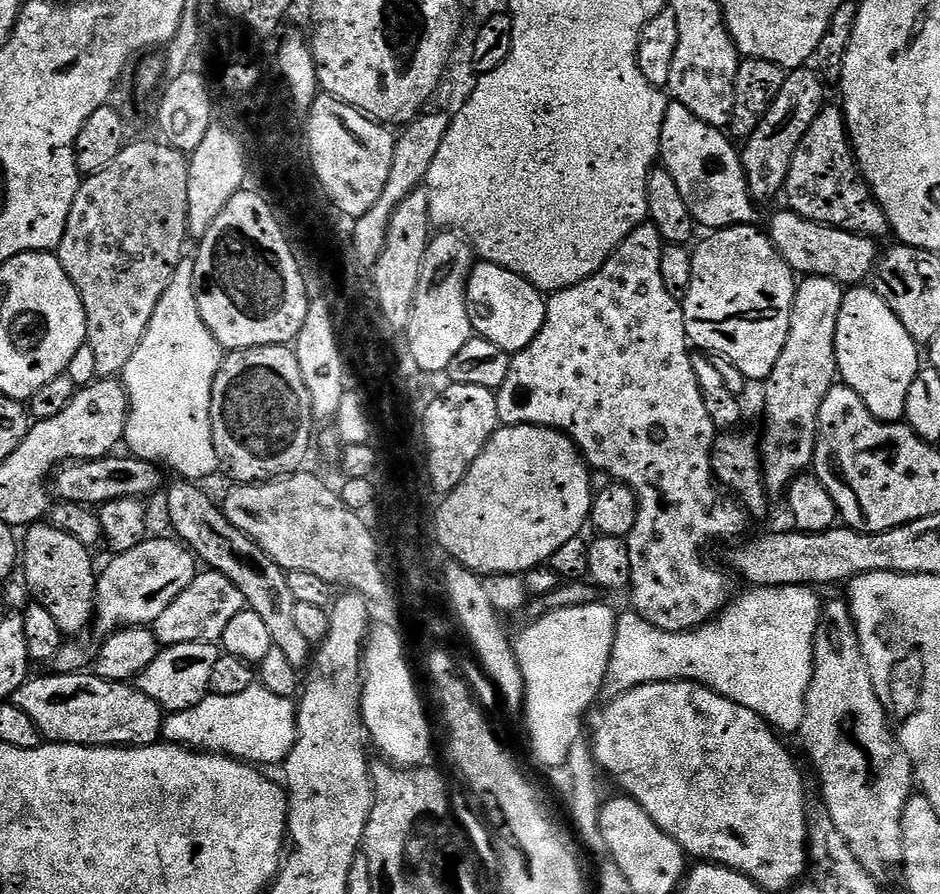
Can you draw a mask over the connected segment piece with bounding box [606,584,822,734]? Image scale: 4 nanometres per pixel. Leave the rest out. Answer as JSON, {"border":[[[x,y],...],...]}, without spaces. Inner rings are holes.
{"border":[[[788,584],[784,588],[753,587],[751,590],[748,590],[745,596],[737,595],[719,616],[709,620],[708,623],[700,628],[692,629],[690,632],[667,632],[666,630],[658,630],[654,626],[650,626],[650,622],[646,622],[642,619],[635,610],[627,610],[628,612],[621,611],[616,618],[614,650],[610,658],[608,678],[606,681],[607,695],[609,697],[619,696],[620,693],[628,692],[631,688],[637,688],[643,684],[653,684],[654,682],[692,680],[696,684],[705,684],[707,688],[714,689],[719,696],[724,696],[726,699],[732,700],[736,704],[741,704],[750,710],[754,710],[754,714],[758,714],[762,719],[767,720],[777,733],[799,733],[800,727],[802,726],[802,718],[804,717],[804,707],[806,706],[806,694],[810,690],[810,682],[814,674],[814,644],[816,642],[816,635],[818,634],[820,613],[822,611],[822,599],[820,600],[820,596],[816,592],[819,591],[798,584]]]}

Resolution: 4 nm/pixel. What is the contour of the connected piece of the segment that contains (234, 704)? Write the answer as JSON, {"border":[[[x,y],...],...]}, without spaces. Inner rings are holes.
{"border":[[[254,682],[250,690],[242,690],[242,694],[229,696],[208,695],[198,706],[190,710],[182,710],[165,715],[163,739],[170,744],[178,744],[181,748],[191,748],[202,752],[219,752],[222,756],[232,756],[235,760],[243,760],[253,766],[264,764],[283,765],[288,759],[290,750],[296,741],[296,709],[292,700],[278,698],[278,694],[270,694],[259,682]]]}

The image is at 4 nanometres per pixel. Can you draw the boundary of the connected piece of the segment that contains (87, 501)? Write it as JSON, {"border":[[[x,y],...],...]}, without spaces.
{"border":[[[109,454],[97,460],[78,460],[56,469],[50,488],[57,501],[81,506],[109,504],[118,498],[148,498],[160,488],[160,472],[151,460],[142,460],[131,454]]]}

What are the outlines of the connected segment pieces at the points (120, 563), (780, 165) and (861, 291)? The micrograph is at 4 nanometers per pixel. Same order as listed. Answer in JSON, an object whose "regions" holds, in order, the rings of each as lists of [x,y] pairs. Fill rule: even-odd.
{"regions":[[[[179,539],[143,540],[134,550],[113,555],[112,561],[99,573],[96,581],[95,627],[100,627],[104,634],[115,632],[117,628],[138,628],[151,626],[194,582],[198,571],[198,560],[195,555]]],[[[812,66],[791,69],[785,75],[782,90],[778,90],[778,98],[760,119],[754,134],[750,134],[743,141],[740,160],[751,197],[756,202],[772,200],[783,193],[794,150],[798,150],[798,142],[802,142],[806,130],[810,130],[810,122],[814,122],[814,118],[818,118],[818,114],[826,106],[825,81],[817,69],[816,72]]],[[[852,286],[845,291],[842,298],[842,310],[838,310],[838,330],[836,331],[836,370],[839,379],[862,402],[866,402],[866,410],[874,414],[874,418],[885,420],[887,424],[894,424],[904,420],[906,410],[906,394],[910,394],[910,382],[920,372],[921,345],[916,343],[910,334],[906,334],[906,326],[898,322],[898,314],[886,306],[886,302],[876,293],[872,286]]]]}

